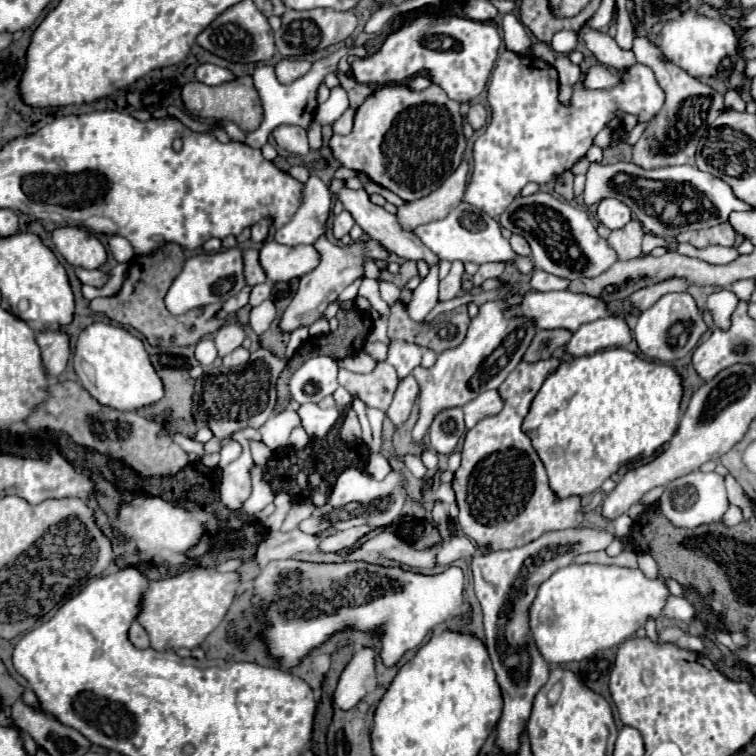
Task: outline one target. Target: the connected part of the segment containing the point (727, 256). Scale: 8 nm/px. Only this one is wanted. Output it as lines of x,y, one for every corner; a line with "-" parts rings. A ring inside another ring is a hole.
678,243
678,252
689,257
706,260
706,262
712,262
712,264
728,264
728,262
732,262
738,256
735,247
728,248
718,244
707,248
695,248
692,244

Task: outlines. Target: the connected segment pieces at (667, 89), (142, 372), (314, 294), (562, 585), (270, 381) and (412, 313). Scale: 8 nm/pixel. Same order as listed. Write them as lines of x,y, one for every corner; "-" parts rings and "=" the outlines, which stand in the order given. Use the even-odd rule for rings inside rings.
636,38
632,52
634,52
638,64
644,64
654,72
658,86
664,90
664,96
666,96
664,106
648,122
646,130
642,132
642,138
634,144
632,162
646,170
656,170
656,168
664,168
664,166
682,166
682,164
694,166
696,164
694,154
696,154
698,142
700,142
702,134
706,132
706,128
724,110
724,98
714,88
698,82
688,72
684,72
680,66
666,60
662,50
658,46
650,44
646,38
=
92,322
90,326
86,326
76,342
74,372
78,374
80,384
100,404
116,410
136,410
154,404
164,396
162,380
154,372
142,340
132,336
122,326
104,322
=
320,236
314,246
322,254
320,266
300,278
300,286
298,286
296,296
292,298
290,306
286,308
286,312
278,320
278,328
282,334
292,334
300,326
312,326
318,318
322,318
326,306
330,306
346,286
364,278
364,262
388,260
388,256
390,256
390,252
378,240
358,240
348,246
340,247
328,242
326,236
=
570,564
554,572
546,582
540,584
538,594
530,606
530,632
534,636
536,648
548,664
568,664
584,660
598,650
606,650
622,644
626,638
634,636
638,628
646,624
648,618
658,618
666,602
668,588
664,578
650,580
640,568
620,568
602,564
=
266,348
252,352
252,360
244,370
222,368
220,362
204,366
204,374
196,380
192,396
192,416
196,426
208,426
214,436
226,438
242,428
260,428
272,416
276,404
276,380
286,368
284,358
276,358
=
439,265
430,266
430,274
422,280
422,284
414,290
414,298
412,302
406,306
408,316
414,322
422,322
426,318
426,314
438,304
439,291

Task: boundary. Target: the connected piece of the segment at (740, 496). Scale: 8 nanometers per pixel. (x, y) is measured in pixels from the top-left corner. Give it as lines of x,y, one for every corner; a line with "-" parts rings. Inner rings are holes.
730,474
724,476
724,482
726,482
726,490
728,490
728,500
730,500
730,504
740,506
740,508
744,510
744,518
746,518
746,520
752,518
754,512
752,512
752,508
750,508
750,498
742,492
740,484
738,484

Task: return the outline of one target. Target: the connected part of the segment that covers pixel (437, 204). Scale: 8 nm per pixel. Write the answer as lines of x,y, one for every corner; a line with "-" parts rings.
462,162
438,190
420,200
398,206
396,212
398,224
402,226
402,230
414,232
414,228
420,224
446,218
462,202
466,184
468,184
468,162

